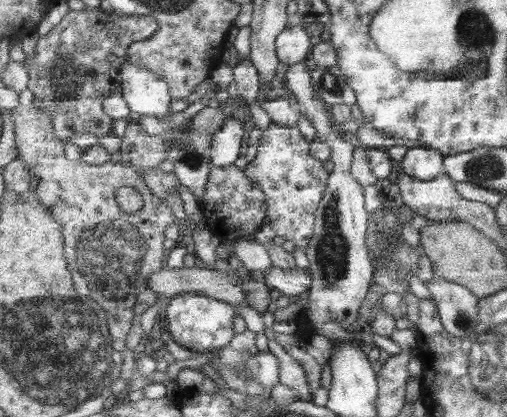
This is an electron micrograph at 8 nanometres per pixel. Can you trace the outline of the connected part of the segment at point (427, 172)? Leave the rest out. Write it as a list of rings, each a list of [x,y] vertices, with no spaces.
[[[419,146],[410,148],[401,161],[401,170],[418,180],[431,181],[445,172],[445,156],[438,150]]]

